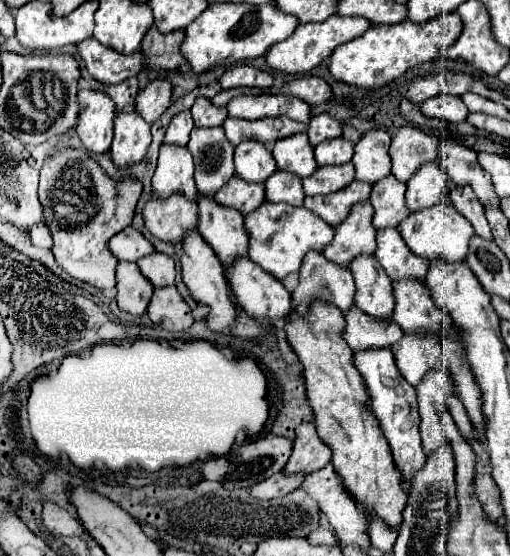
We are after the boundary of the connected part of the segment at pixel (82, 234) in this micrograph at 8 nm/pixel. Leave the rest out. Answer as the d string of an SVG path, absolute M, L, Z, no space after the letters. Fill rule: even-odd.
M65 149L47 159L41 169L39 201L53 235L55 261L75 279L87 281L97 289L115 289L117 261L107 251L107 241L131 225L141 191L143 187L137 179L109 179L83 149Z

